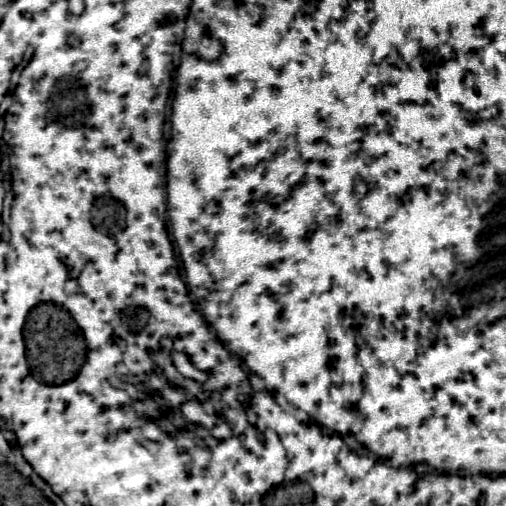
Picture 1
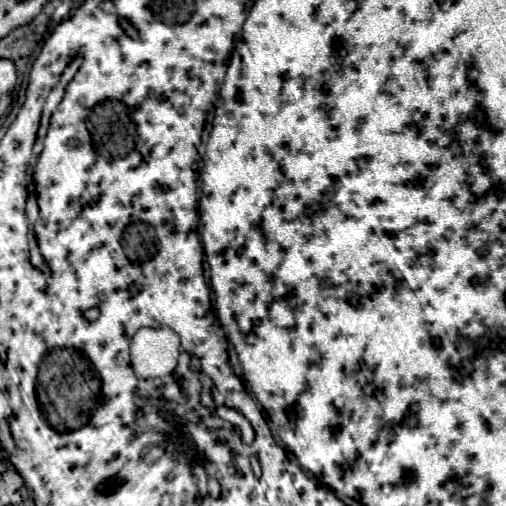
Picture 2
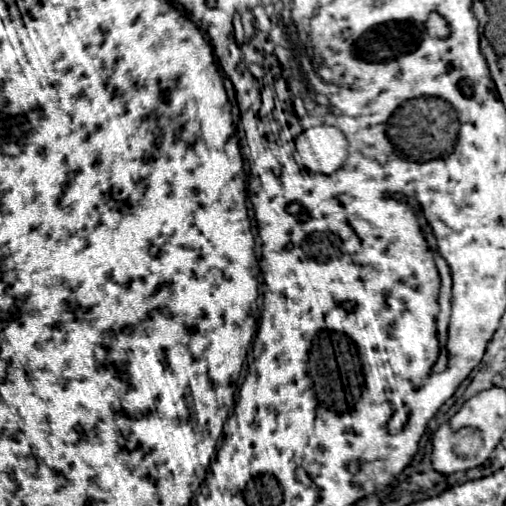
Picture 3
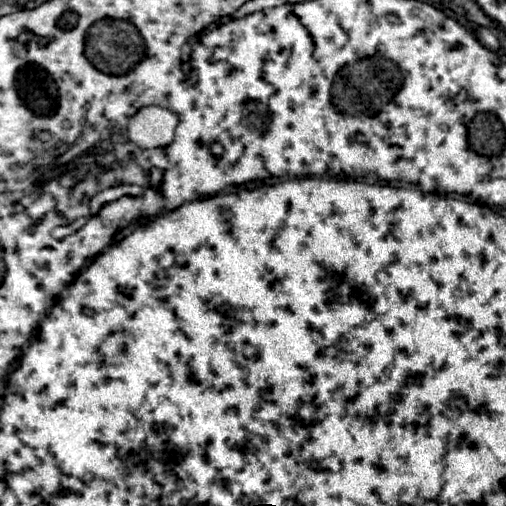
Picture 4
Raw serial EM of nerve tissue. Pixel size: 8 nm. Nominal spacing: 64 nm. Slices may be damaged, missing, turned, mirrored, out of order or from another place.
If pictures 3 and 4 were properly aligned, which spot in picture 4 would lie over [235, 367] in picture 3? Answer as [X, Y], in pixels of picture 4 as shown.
[383, 191]

